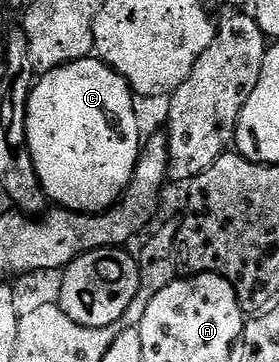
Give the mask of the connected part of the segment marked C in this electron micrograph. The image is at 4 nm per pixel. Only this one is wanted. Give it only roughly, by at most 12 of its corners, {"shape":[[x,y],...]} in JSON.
{"shape":[[94,55],[35,80],[27,143],[55,206],[101,213],[144,144]]}

